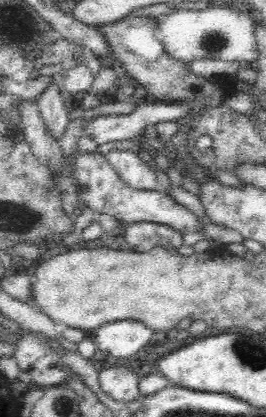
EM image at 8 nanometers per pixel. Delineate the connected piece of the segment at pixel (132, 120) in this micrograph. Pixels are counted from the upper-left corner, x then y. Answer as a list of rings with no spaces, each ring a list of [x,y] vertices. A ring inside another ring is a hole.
[[[159,102],[157,104],[141,104],[136,106],[136,110],[132,114],[126,116],[100,116],[90,121],[90,124],[84,129],[82,138],[78,140],[78,149],[84,152],[96,151],[100,144],[112,142],[113,140],[126,140],[135,137],[138,134],[143,134],[143,128],[148,125],[156,125],[158,122],[174,122],[178,118],[186,118],[190,108],[188,102]]]

